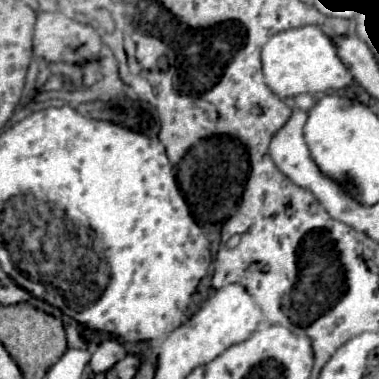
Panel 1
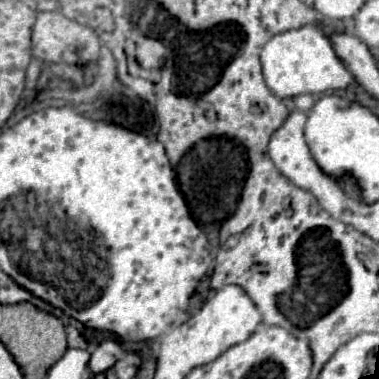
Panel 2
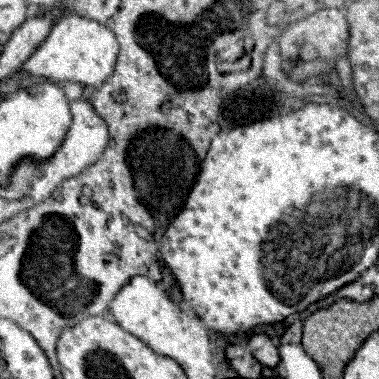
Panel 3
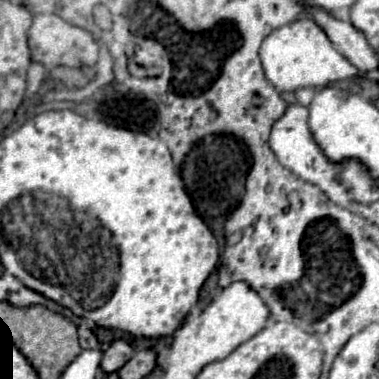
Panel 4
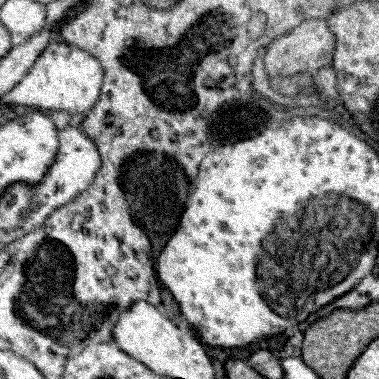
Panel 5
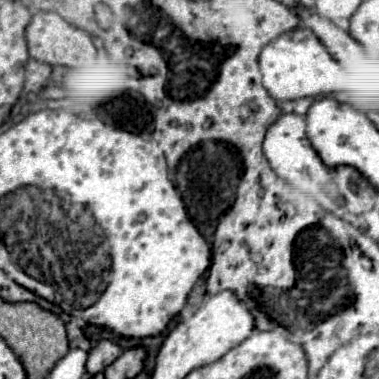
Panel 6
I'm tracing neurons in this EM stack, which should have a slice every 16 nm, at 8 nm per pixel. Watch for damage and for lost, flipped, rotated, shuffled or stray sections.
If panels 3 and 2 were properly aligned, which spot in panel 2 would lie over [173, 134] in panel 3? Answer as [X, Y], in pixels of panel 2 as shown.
[202, 143]

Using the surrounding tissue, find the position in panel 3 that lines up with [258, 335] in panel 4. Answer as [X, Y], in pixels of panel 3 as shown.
[122, 330]

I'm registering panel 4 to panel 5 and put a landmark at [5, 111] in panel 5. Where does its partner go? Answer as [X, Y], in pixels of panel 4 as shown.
[359, 84]

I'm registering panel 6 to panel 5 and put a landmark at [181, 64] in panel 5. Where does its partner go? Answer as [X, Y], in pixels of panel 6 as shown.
[180, 53]

